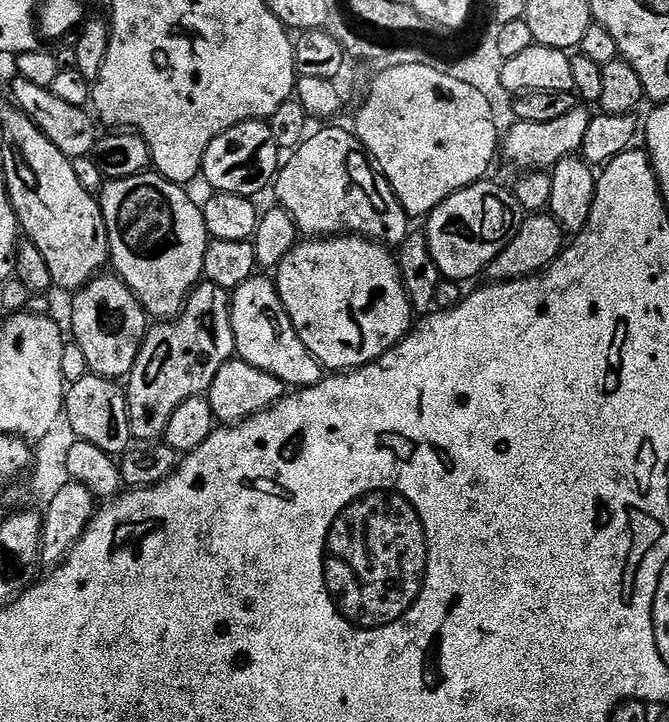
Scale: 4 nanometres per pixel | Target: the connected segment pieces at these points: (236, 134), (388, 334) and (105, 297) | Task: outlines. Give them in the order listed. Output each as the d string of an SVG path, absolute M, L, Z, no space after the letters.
M247 120L218 134L218 138L206 146L202 176L216 192L256 198L267 184L269 187L275 181L281 167L282 150L274 142L274 134L270 134L267 123Z
M363 236L308 238L297 243L274 270L274 283L296 336L302 338L302 346L329 373L351 372L382 358L413 327L414 309L400 277L400 265L397 257L388 252L391 251L385 245L365 240Z
M115 274L97 275L85 288L71 297L71 339L82 346L86 354L88 371L93 376L105 376L108 380L123 381L132 372L134 362L148 334L150 317L140 305L140 300Z

